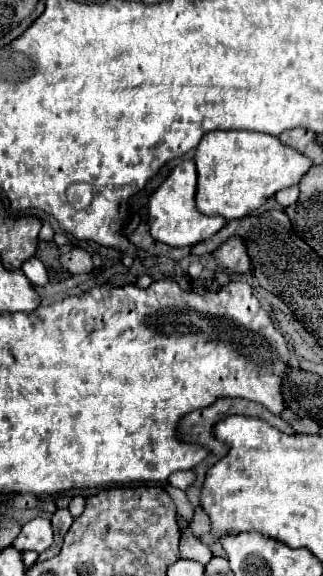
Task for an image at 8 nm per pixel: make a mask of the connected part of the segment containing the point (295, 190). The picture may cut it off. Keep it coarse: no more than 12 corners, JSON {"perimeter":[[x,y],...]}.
{"perimeter":[[297,185],[275,195],[283,207],[293,205],[299,197]]}

